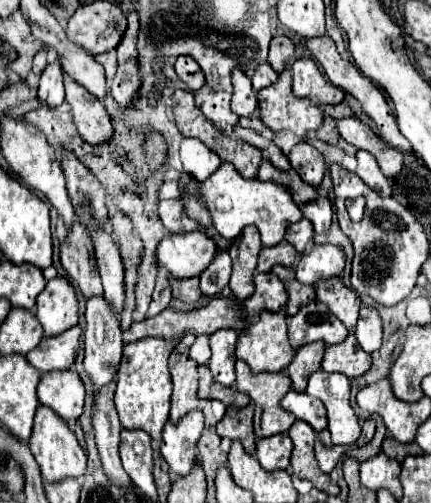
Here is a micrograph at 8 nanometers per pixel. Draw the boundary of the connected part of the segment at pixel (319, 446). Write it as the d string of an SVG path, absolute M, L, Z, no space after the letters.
M323 429L321 433L317 433L315 439L315 455L319 461L319 467L323 473L331 473L331 469L337 465L337 461L341 459L341 455L347 451L345 445L333 445L329 431Z

